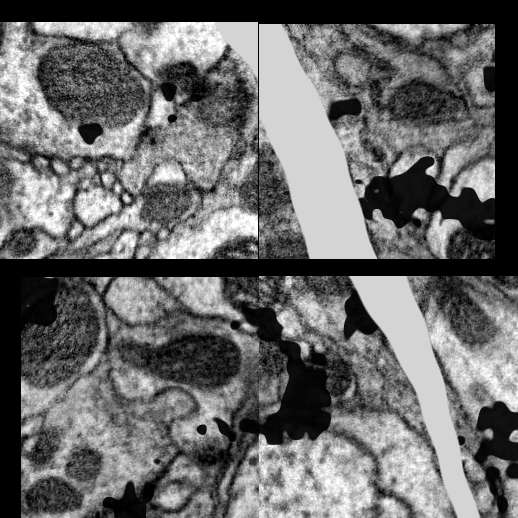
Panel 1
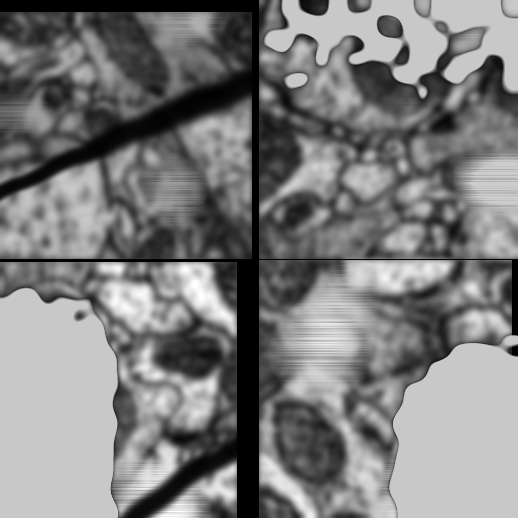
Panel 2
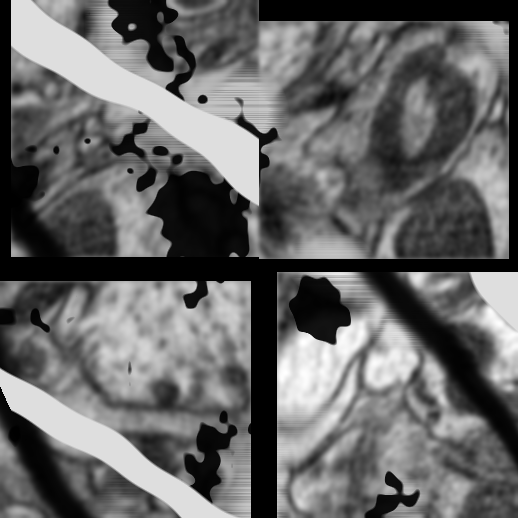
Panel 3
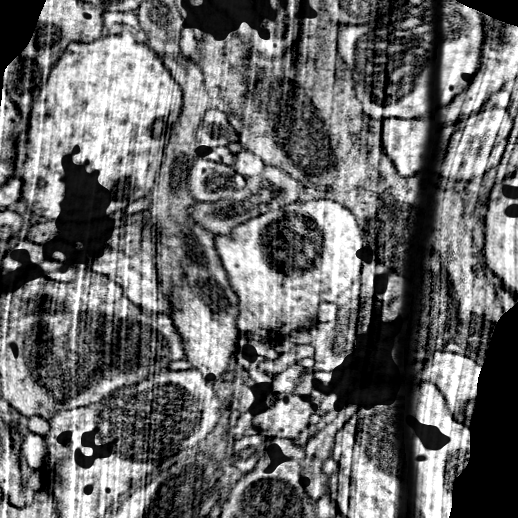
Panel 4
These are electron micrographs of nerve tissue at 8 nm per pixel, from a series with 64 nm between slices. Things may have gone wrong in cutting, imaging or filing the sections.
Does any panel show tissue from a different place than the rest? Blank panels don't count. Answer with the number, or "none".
none

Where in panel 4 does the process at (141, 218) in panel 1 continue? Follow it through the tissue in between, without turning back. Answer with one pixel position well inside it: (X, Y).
(341, 341)

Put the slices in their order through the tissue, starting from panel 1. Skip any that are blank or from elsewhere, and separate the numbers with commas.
1, 2, 3, 4

